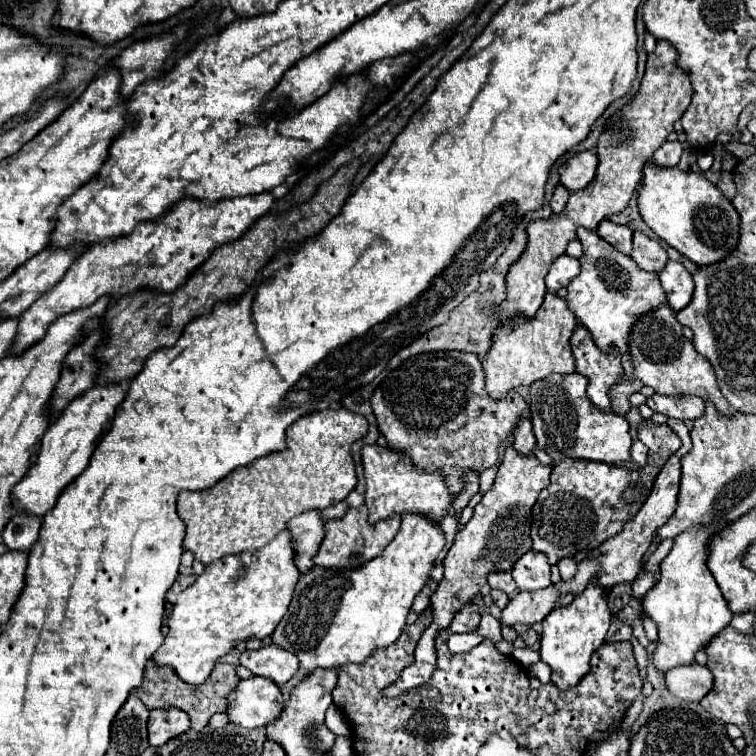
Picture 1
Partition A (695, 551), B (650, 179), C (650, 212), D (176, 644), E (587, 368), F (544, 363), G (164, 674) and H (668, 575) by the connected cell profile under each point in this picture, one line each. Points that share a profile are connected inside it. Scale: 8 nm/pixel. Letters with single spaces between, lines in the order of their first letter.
A H
B C
D
E
F
G

